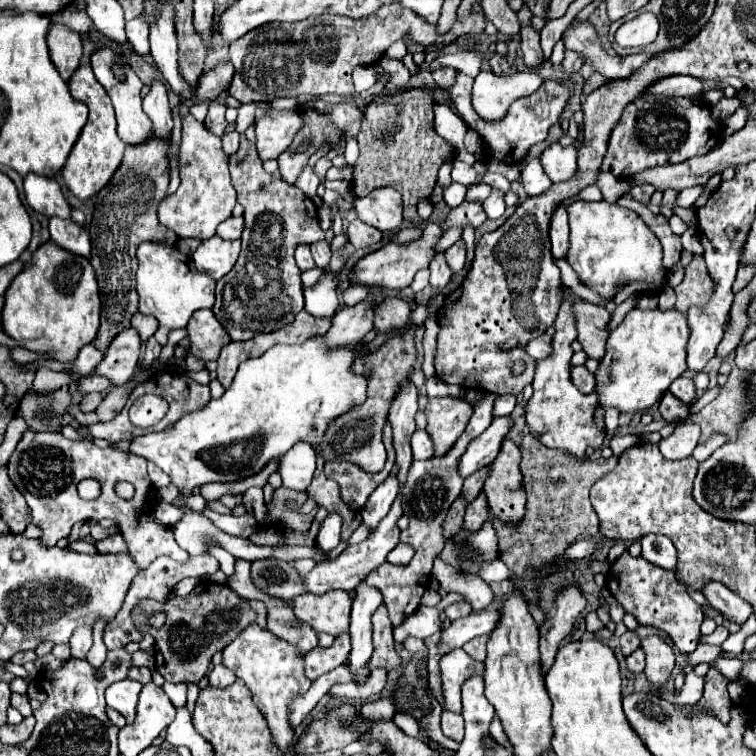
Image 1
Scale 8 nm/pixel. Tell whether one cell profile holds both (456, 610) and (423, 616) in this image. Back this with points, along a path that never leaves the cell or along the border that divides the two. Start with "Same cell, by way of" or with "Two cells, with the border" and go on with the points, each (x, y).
Two cells, with the border (449, 622), (449, 619), (443, 616), (444, 609), (448, 605), (451, 605), (452, 603), (463, 600)

